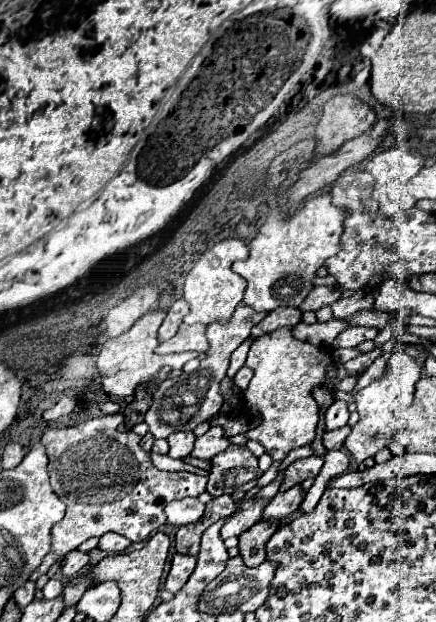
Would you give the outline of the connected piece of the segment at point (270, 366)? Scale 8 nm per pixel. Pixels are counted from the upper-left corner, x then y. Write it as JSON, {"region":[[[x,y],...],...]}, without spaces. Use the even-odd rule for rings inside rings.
{"region":[[[277,329],[253,341],[247,363],[253,363],[255,375],[243,391],[243,399],[249,405],[251,415],[259,417],[259,425],[249,429],[245,437],[261,443],[273,461],[283,461],[291,449],[315,439],[319,407],[311,397],[311,391],[327,383],[327,369],[333,363],[331,351],[295,339],[291,329]]]}

